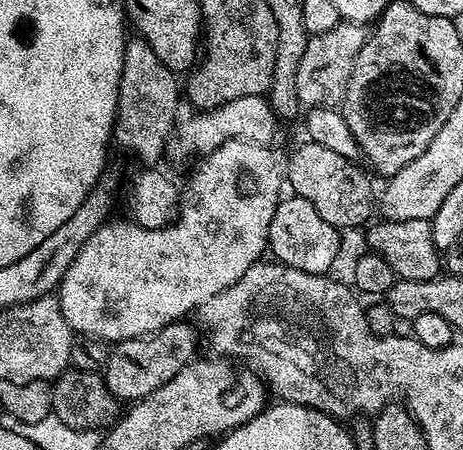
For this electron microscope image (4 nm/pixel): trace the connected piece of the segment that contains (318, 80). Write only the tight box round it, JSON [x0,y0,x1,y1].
[296,21,367,109]

